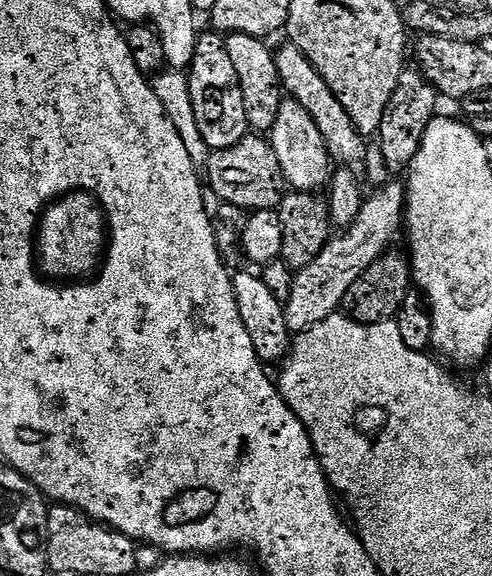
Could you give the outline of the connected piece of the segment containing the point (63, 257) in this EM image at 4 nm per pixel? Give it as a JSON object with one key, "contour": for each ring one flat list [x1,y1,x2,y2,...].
{"contour":[[81,190,60,197,44,209,37,225,35,256,38,271,48,279,59,278,61,282,90,277,100,267,106,244,106,217,98,201]]}

